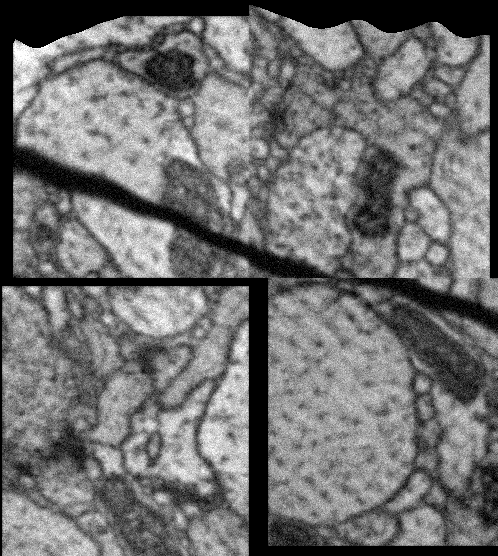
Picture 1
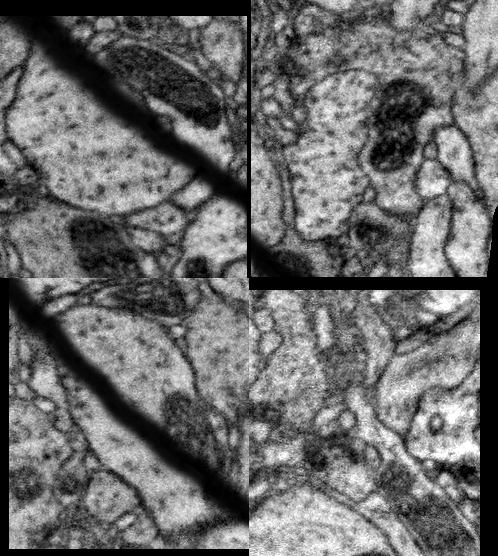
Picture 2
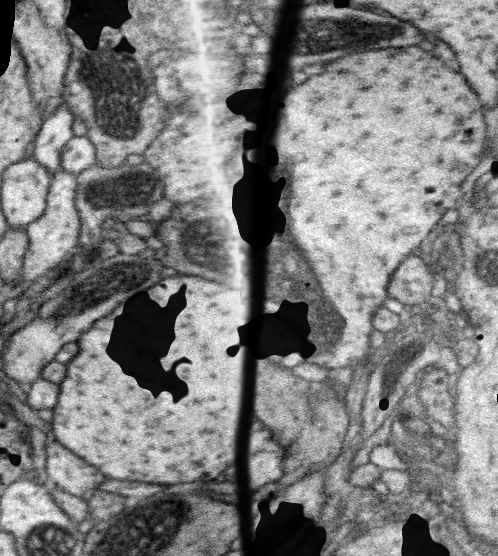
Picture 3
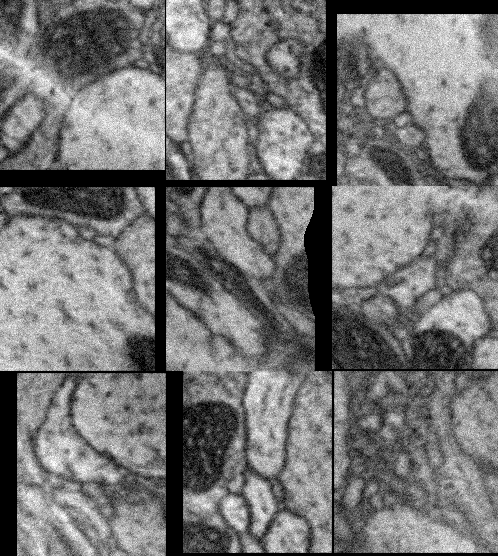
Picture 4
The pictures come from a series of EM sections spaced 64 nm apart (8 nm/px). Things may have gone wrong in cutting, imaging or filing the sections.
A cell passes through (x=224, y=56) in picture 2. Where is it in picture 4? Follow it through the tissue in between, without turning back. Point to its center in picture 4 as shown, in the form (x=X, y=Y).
(x=263, y=225)

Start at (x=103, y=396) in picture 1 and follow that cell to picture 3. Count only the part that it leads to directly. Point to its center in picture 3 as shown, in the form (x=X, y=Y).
(x=207, y=241)

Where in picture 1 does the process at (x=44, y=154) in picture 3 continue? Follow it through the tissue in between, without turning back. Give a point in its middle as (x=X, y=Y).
(x=434, y=217)

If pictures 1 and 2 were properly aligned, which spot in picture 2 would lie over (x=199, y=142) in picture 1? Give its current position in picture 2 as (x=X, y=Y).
(x=195, y=366)

